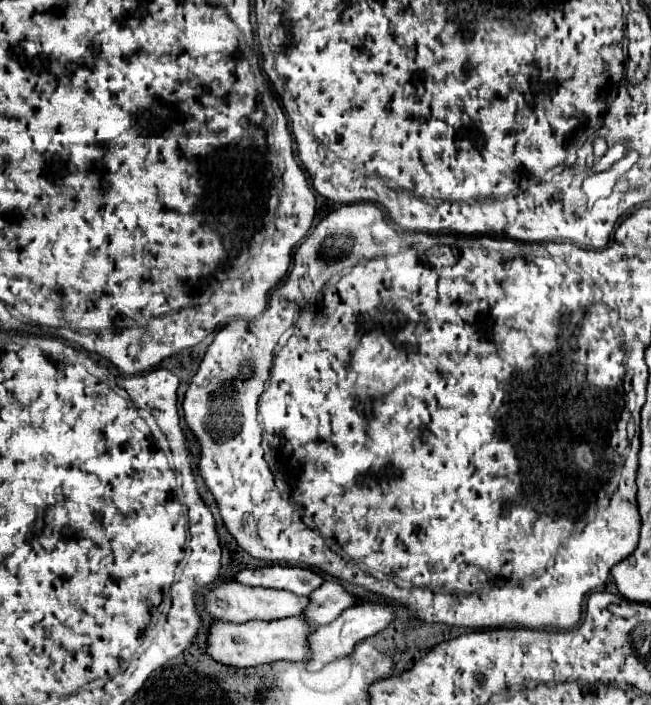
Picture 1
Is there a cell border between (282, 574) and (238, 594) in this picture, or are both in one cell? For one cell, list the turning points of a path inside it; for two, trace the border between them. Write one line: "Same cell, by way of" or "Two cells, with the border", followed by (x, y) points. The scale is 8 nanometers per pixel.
Two cells, with the border (234, 580), (237, 583), (250, 585), (251, 587), (285, 590), (298, 596), (308, 596)

